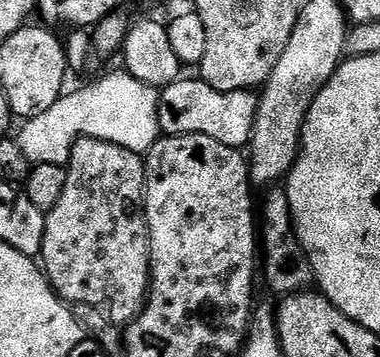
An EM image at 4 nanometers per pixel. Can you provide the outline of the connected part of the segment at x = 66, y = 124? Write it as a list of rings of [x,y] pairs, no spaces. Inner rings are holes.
[[[106,73],[99,81],[83,89],[63,92],[62,97],[44,115],[36,115],[25,122],[22,134],[16,140],[28,155],[31,166],[40,163],[70,164],[70,152],[81,137],[111,141],[128,151],[145,155],[158,141],[158,99],[159,90],[148,83],[140,83],[130,73]]]

